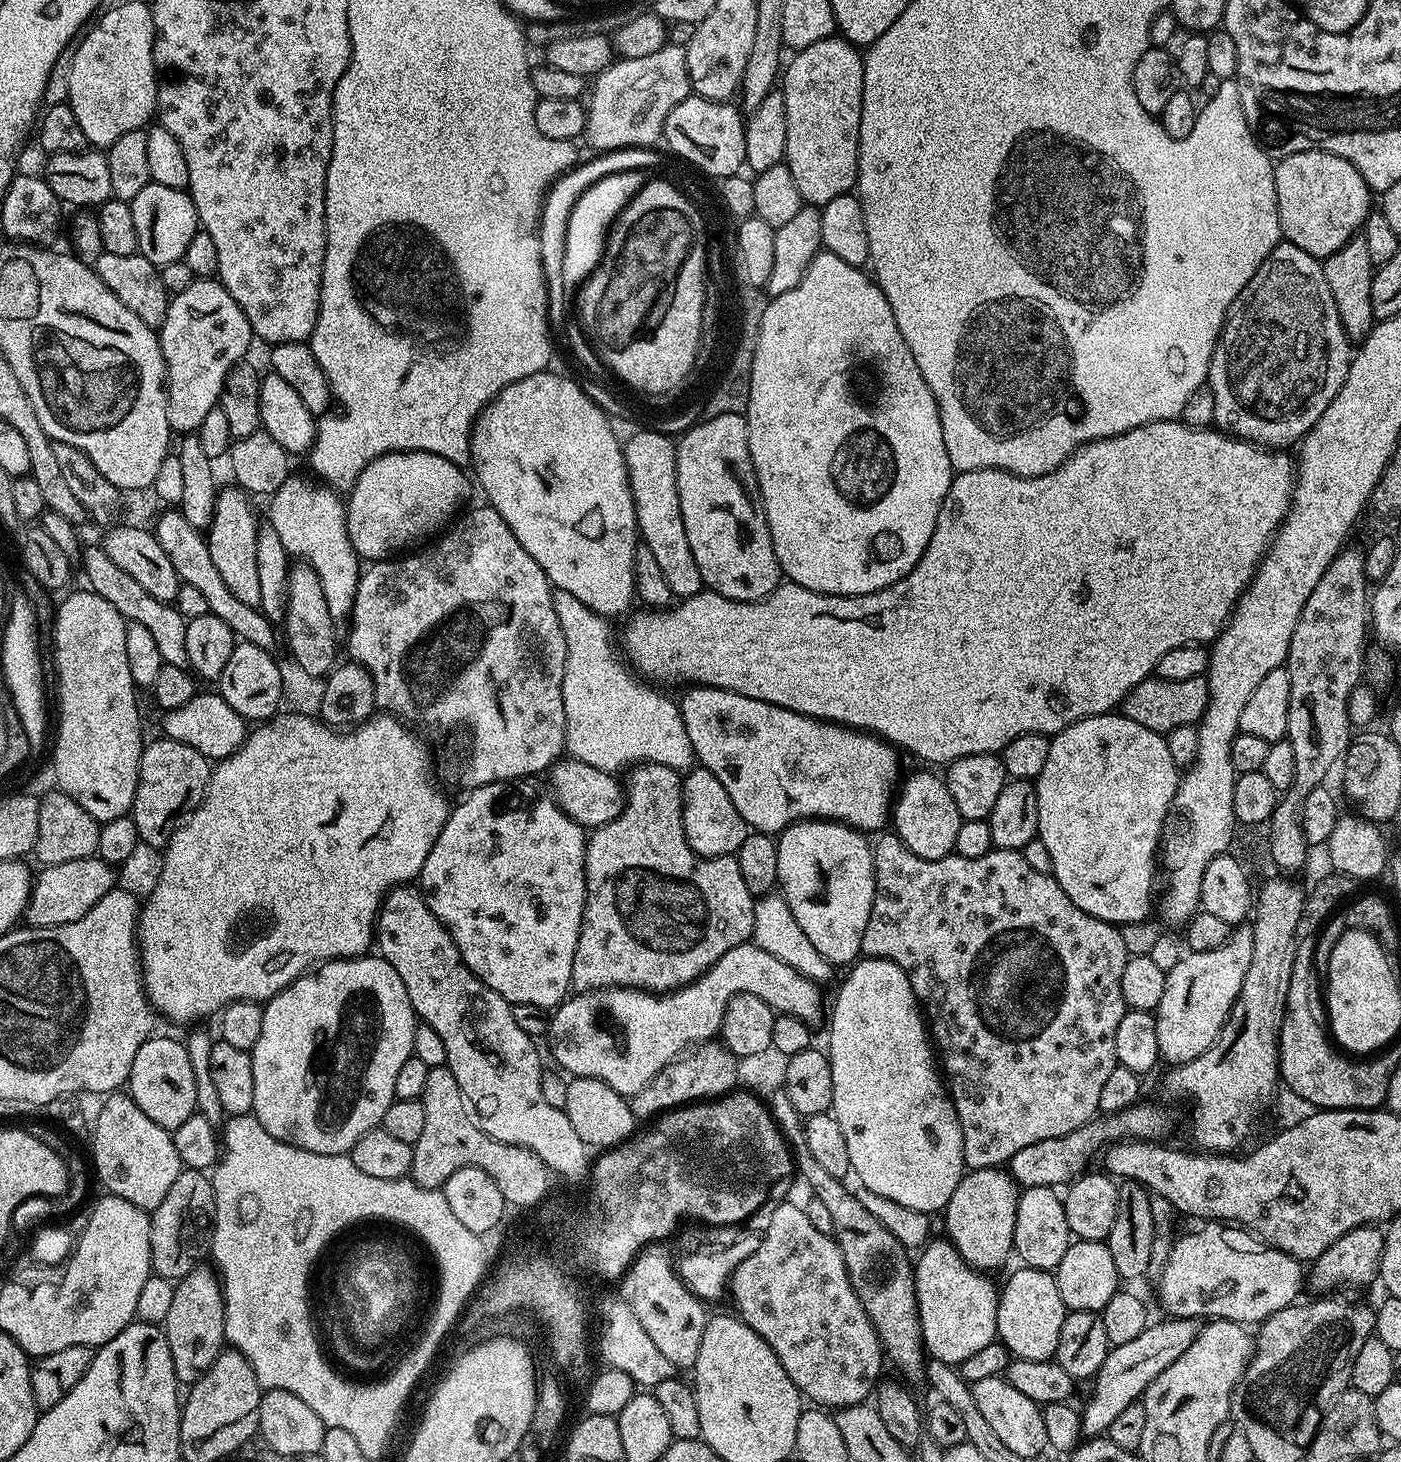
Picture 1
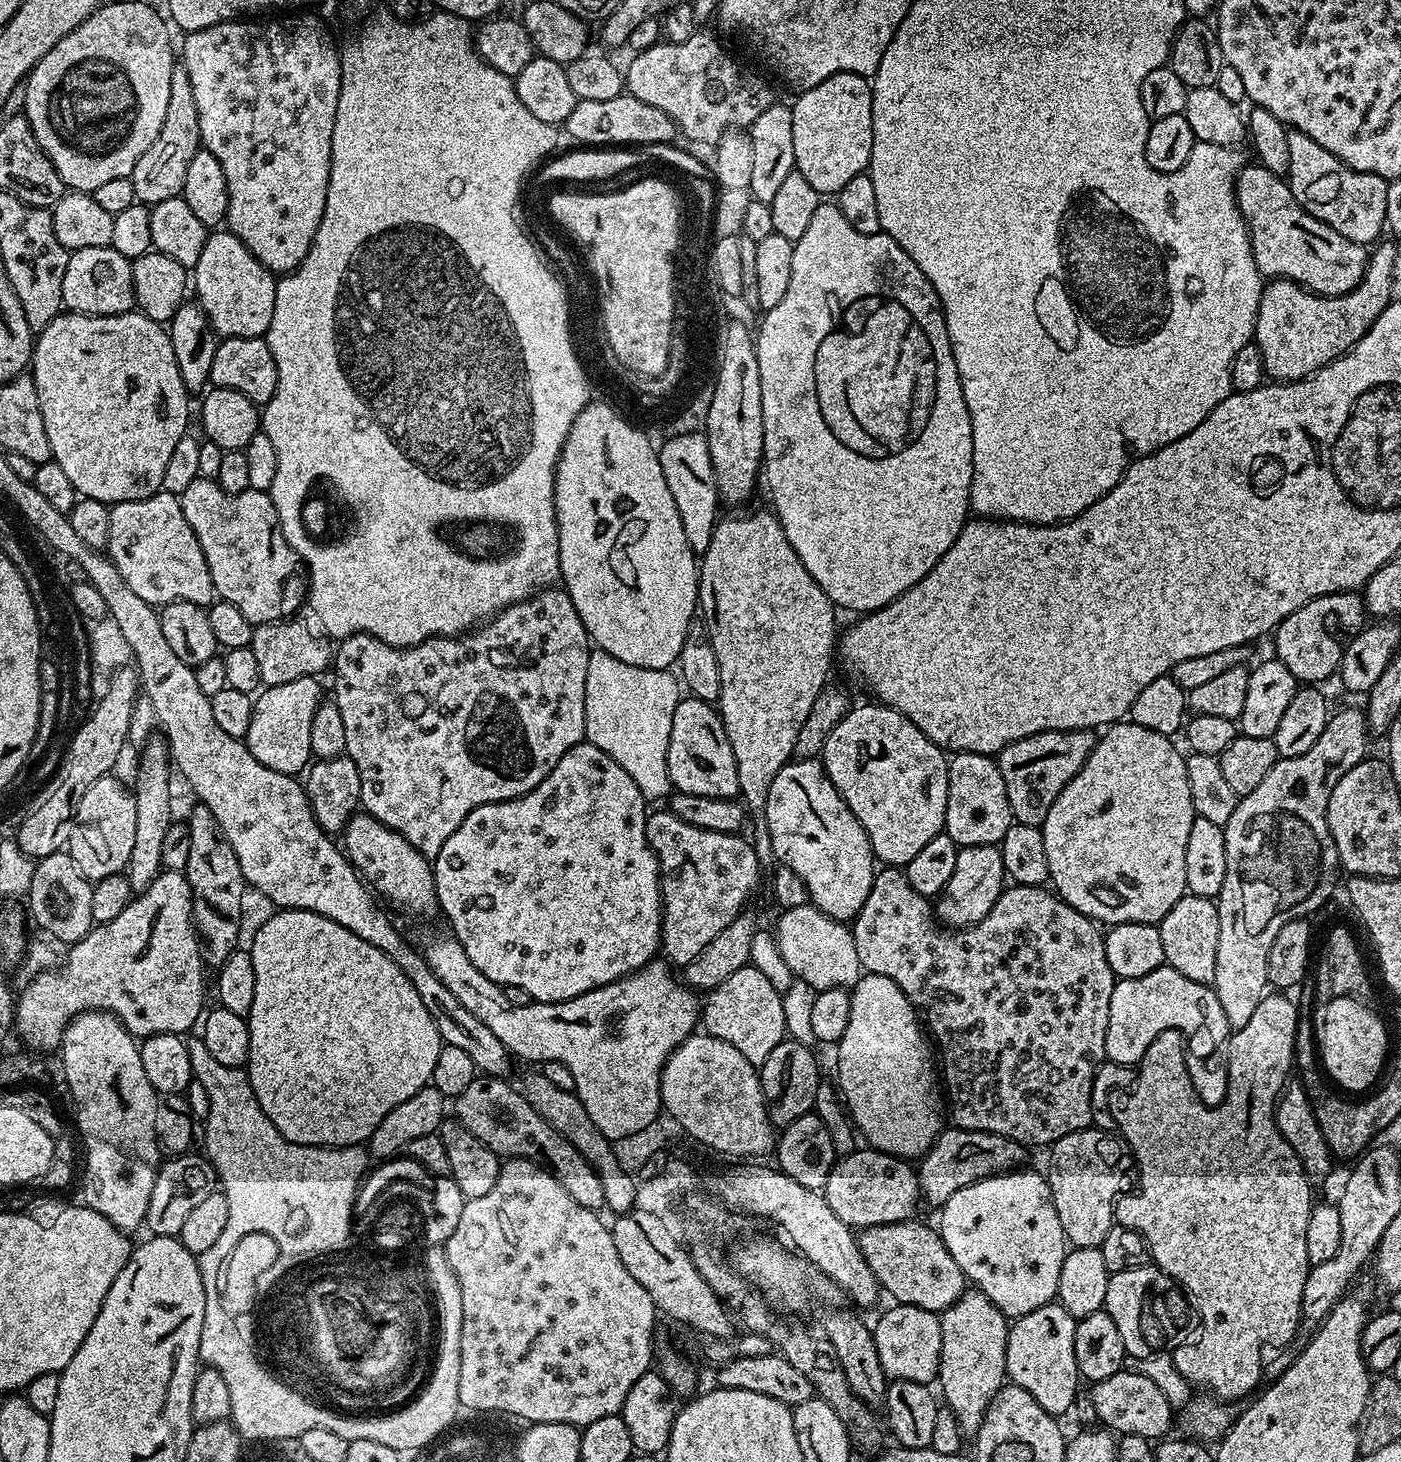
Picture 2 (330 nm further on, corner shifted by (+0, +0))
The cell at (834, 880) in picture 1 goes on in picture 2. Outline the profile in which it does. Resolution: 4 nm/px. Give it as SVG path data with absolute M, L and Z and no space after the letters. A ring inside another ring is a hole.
M813 758L793 759L784 764L770 784L769 797L766 798L762 817L768 823L768 840L772 843L773 854L780 859L779 863L783 867L794 870L794 874L798 874L798 878L806 882L810 904L834 920L843 922L855 920L866 902L866 894L870 894L878 868L874 863L870 838L866 830L862 830L850 806L846 806L834 782L830 782L823 763Z

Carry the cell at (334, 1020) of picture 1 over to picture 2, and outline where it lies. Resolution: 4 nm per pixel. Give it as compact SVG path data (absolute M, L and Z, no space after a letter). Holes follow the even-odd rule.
M297 908L273 911L273 916L252 936L250 951L254 962L254 1006L250 1006L247 1014L250 1030L250 1054L246 1071L248 1081L258 1098L258 1106L274 1122L276 1129L291 1144L306 1144L313 1148L351 1148L363 1145L378 1130L378 1122L399 1106L418 1094L418 1090L429 1087L434 1074L434 1062L438 1062L438 1054L442 1041L430 1014L426 1014L426 1006L422 1006L422 998L418 998L418 990L410 986L410 978L382 954L370 942L362 942L358 934L346 930L346 926L338 926L338 922L330 922L330 918L322 918L322 914L303 912Z

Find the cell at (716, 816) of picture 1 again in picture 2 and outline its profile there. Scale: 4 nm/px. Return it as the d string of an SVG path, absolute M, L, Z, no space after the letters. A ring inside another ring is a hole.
M688 694L678 702L674 710L674 726L670 726L668 769L673 789L677 792L698 794L702 798L718 798L719 800L730 800L740 796L738 766L735 765L730 738L726 738L726 730L719 711L709 701L699 700L697 696Z

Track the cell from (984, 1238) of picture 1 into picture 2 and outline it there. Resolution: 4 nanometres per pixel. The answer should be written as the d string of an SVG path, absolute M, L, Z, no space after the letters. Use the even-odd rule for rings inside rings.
M966 1290L940 1317L939 1391L947 1411L954 1414L960 1431L975 1434L982 1426L982 1418L994 1394L1006 1383L1006 1342L1009 1317L1004 1315L986 1294ZM944 1391L944 1396L943 1392Z

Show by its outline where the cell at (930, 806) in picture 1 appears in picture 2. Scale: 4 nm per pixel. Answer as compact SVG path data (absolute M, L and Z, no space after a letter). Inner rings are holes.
M871 703L853 707L837 722L826 738L822 763L866 830L873 857L884 866L907 866L930 838L944 831L949 757L900 711Z

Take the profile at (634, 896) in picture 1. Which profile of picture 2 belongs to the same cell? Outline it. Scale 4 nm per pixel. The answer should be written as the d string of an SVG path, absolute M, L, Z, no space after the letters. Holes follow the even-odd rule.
M670 810L653 811L646 822L646 838L660 863L660 895L662 915L660 918L660 943L662 952L673 965L689 964L717 934L722 934L739 912L745 911L748 895L760 884L760 860L756 852L743 840L743 835L731 832L702 830L682 822Z

